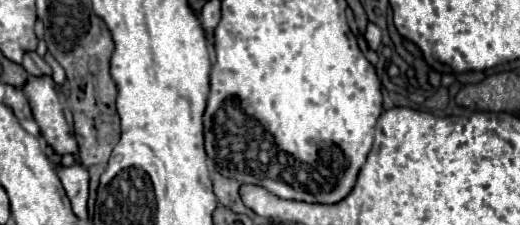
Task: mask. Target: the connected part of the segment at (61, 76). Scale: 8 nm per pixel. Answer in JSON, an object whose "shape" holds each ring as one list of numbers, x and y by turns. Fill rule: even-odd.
{"shape":[[49,52,45,54,45,58,43,58,43,60,51,66,51,70,53,70,53,80,55,80,57,84,63,84,63,82,65,82,65,70,61,68,61,64,59,64,59,62,49,54]]}

